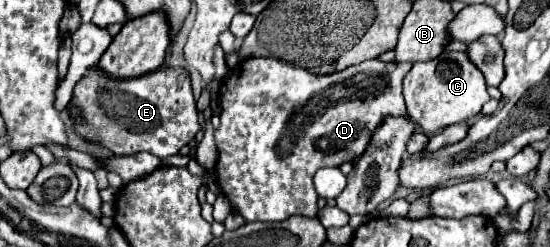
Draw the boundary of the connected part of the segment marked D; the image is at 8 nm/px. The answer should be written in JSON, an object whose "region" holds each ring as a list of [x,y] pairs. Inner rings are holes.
{"region":[[[247,58],[231,68],[219,90],[221,124],[215,130],[215,144],[219,150],[215,172],[217,184],[233,210],[237,210],[247,222],[281,222],[293,214],[309,218],[317,216],[319,208],[313,174],[323,166],[341,166],[343,162],[361,156],[373,128],[377,128],[387,114],[405,116],[401,80],[411,66],[411,62],[367,60],[357,66],[349,66],[343,72],[317,76],[303,68],[287,66],[277,58]]]}

